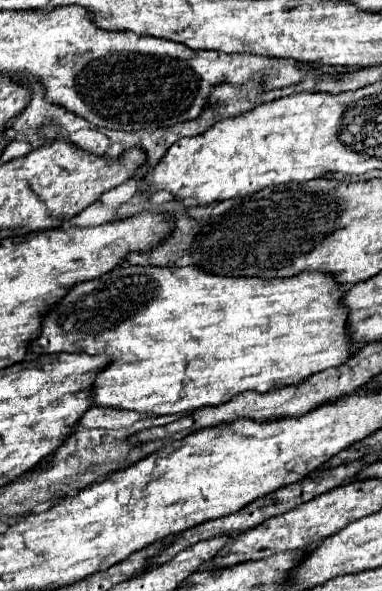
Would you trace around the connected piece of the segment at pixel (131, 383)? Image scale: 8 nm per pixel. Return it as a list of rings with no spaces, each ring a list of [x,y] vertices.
[[[120,265],[112,271],[100,275],[98,279],[74,283],[68,293],[52,305],[44,317],[42,317],[42,333],[34,337],[28,343],[28,353],[32,355],[50,355],[50,353],[62,353],[62,351],[78,351],[88,355],[106,355],[110,357],[110,363],[100,369],[94,375],[94,385],[90,391],[92,405],[98,407],[112,407],[112,409],[128,409],[136,413],[148,413],[148,415],[176,415],[176,413],[188,413],[196,411],[206,405],[222,405],[228,403],[232,397],[246,393],[246,391],[258,391],[266,393],[274,387],[300,383],[306,377],[326,369],[326,367],[338,367],[338,363],[344,363],[350,357],[350,339],[346,337],[346,309],[340,305],[342,289],[330,281],[330,277],[322,277],[322,273],[298,273],[294,277],[286,279],[258,279],[258,277],[214,277],[210,273],[202,273],[194,267],[140,267],[140,265]]]

